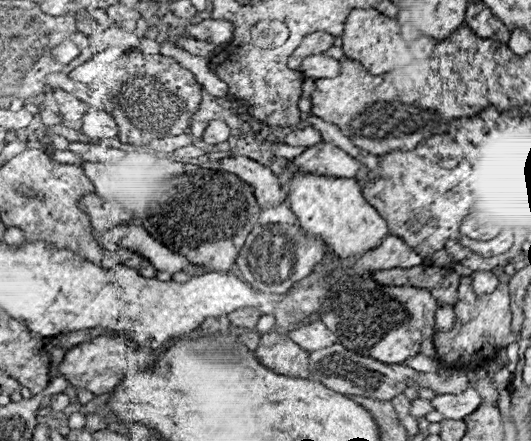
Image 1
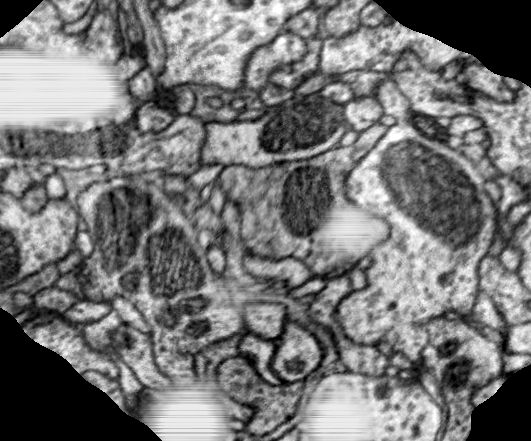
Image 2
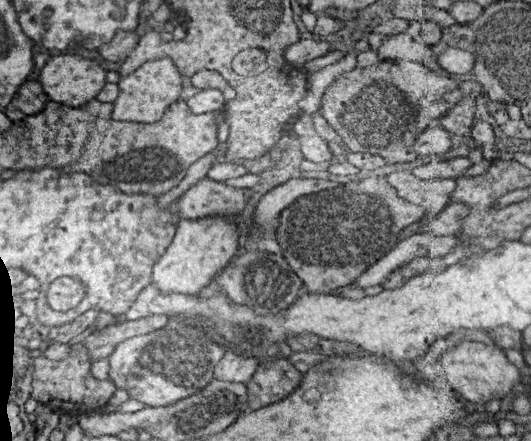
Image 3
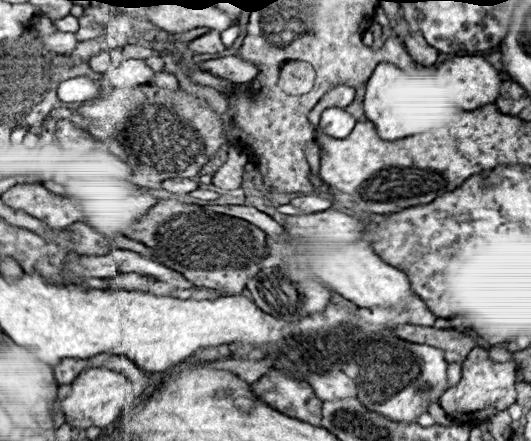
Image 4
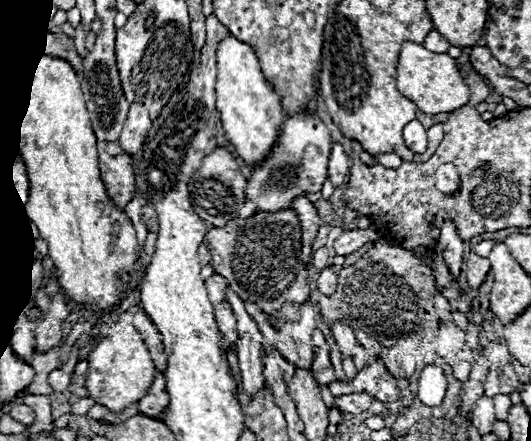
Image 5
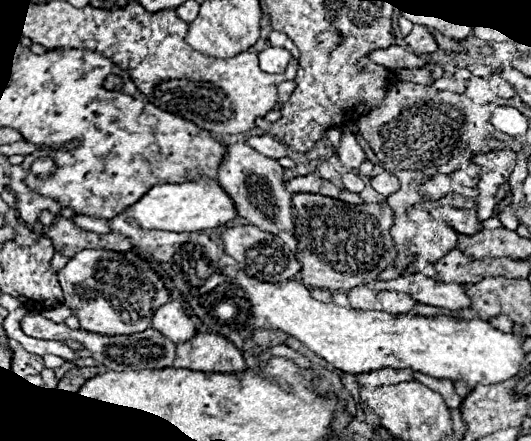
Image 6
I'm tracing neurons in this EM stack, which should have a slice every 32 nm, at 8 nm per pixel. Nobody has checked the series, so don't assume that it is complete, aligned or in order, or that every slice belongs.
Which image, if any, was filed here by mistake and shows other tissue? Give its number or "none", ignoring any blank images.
2

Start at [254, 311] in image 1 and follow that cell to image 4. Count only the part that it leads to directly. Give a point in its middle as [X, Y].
[246, 352]

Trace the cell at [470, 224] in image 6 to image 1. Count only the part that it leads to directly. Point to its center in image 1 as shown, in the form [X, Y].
[97, 153]

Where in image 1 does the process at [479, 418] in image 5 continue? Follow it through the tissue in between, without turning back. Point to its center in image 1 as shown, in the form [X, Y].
[57, 4]

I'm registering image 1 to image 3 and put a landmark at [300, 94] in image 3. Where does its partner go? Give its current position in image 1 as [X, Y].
[219, 75]

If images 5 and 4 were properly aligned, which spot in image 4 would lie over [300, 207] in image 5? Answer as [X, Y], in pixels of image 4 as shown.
[268, 226]

